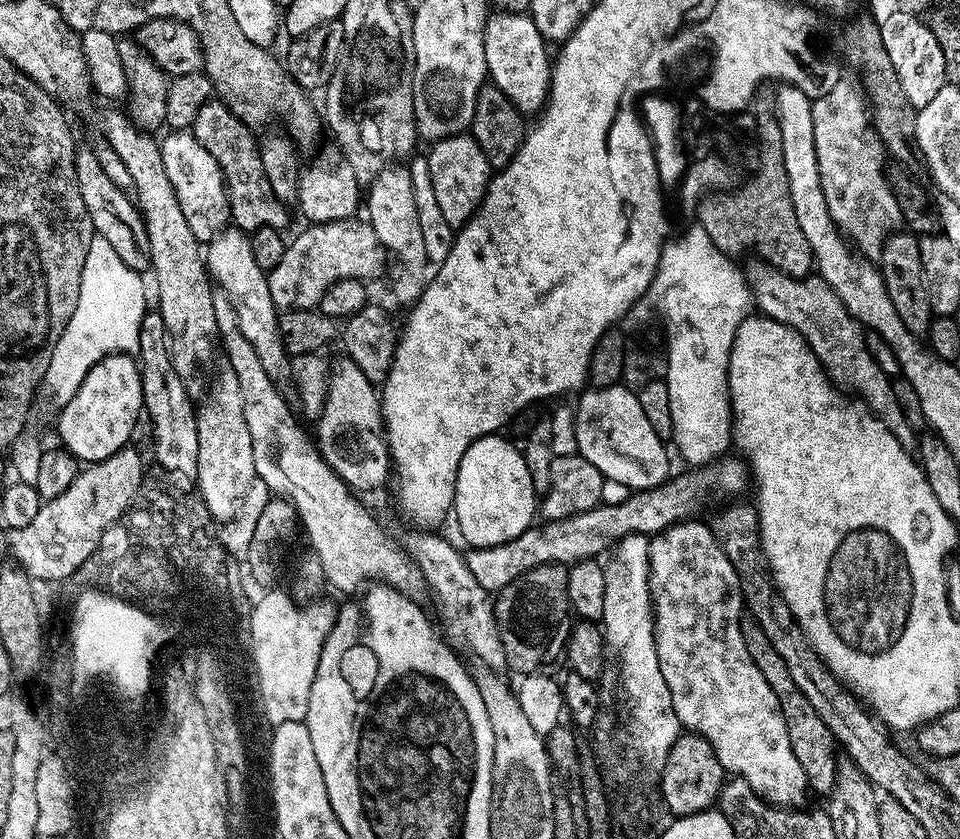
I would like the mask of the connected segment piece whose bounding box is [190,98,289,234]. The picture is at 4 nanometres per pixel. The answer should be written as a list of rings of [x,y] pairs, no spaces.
[[[213,98],[204,103],[202,110],[198,110],[198,118],[194,118],[190,131],[222,170],[231,223],[245,234],[257,232],[259,228],[284,230],[288,224],[289,209],[270,190],[270,182],[262,166],[260,145],[257,137],[252,137],[253,129],[243,124],[223,100]]]

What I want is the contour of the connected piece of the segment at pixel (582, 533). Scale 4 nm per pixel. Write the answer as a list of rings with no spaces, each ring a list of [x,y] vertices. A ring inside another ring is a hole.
[[[728,454],[710,464],[693,467],[684,470],[680,477],[669,479],[656,488],[647,488],[644,492],[633,491],[627,500],[621,504],[604,504],[598,508],[591,508],[589,512],[577,512],[576,515],[565,520],[551,520],[541,523],[539,526],[527,528],[518,538],[510,542],[502,542],[498,546],[489,548],[472,548],[467,553],[466,559],[474,578],[478,580],[478,586],[482,586],[489,594],[498,594],[514,578],[526,574],[526,570],[534,570],[543,564],[563,564],[571,566],[580,560],[591,560],[599,557],[599,552],[604,552],[608,547],[619,545],[629,538],[651,538],[659,532],[665,532],[667,528],[673,528],[675,524],[683,524],[685,520],[691,520],[697,515],[696,511],[707,502],[711,496],[728,496],[724,498],[740,498],[744,491],[750,488],[750,473],[747,463],[739,455]]]

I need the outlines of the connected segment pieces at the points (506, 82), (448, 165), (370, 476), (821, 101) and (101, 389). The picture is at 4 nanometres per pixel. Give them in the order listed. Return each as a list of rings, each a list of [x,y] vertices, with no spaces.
[[[496,10],[484,24],[486,62],[491,83],[496,84],[510,98],[522,114],[539,113],[548,103],[548,86],[552,82],[552,64],[548,48],[531,15],[524,12]]]
[[[471,134],[447,136],[435,141],[426,153],[430,166],[430,182],[434,182],[434,195],[438,207],[442,209],[442,218],[450,222],[453,230],[459,230],[479,208],[488,190],[490,165],[486,154],[480,148],[476,137]]]
[[[347,358],[341,359],[340,365],[331,369],[328,377],[328,397],[324,400],[324,409],[320,412],[318,419],[315,421],[316,434],[314,432],[315,439],[318,441],[318,447],[320,454],[323,456],[324,461],[328,463],[333,471],[336,472],[336,476],[343,482],[353,493],[361,494],[360,492],[372,492],[375,488],[380,488],[387,482],[388,476],[390,480],[390,473],[393,471],[392,458],[388,455],[388,438],[384,435],[384,411],[380,405],[382,396],[378,391],[377,385],[370,382],[370,378],[366,378],[366,374],[362,374],[362,370],[358,370],[358,366],[354,366],[354,362]]]
[[[842,78],[834,86],[834,90],[830,90],[830,94],[822,94],[813,99],[812,113],[814,114],[814,154],[818,158],[820,185],[822,194],[826,198],[830,218],[865,257],[879,257],[884,243],[901,227],[902,221],[889,177],[887,175],[884,177],[886,149],[875,127],[870,123],[870,108],[866,103],[865,89],[860,86],[855,88],[848,78]]]
[[[117,354],[107,356],[105,360],[92,367],[90,374],[78,386],[78,394],[70,398],[60,409],[56,428],[60,431],[60,440],[68,447],[64,450],[45,449],[39,458],[36,493],[41,501],[53,500],[66,490],[80,471],[73,456],[82,462],[97,462],[110,459],[129,443],[132,431],[136,428],[136,419],[144,412],[144,395],[140,365],[131,355]]]

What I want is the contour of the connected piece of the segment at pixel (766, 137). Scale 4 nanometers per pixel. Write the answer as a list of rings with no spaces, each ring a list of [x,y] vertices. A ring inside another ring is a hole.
[[[775,123],[763,124],[758,128],[760,165],[757,168],[755,165],[750,179],[741,187],[716,190],[705,195],[697,207],[695,219],[702,230],[706,230],[717,250],[727,253],[729,257],[736,258],[739,252],[752,252],[748,254],[755,254],[779,272],[804,278],[814,268],[812,247],[810,242],[806,242],[806,234],[802,234],[802,226],[798,226],[798,214],[794,214],[780,134]]]

